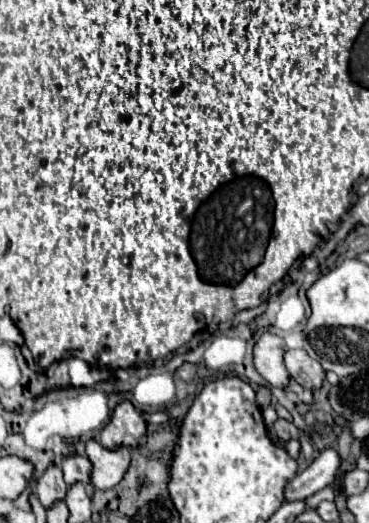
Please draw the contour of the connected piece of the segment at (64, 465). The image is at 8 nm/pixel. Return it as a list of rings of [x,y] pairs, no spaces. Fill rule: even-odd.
[[[81,455],[61,457],[61,469],[65,473],[65,483],[71,487],[75,483],[91,485],[91,461]]]

